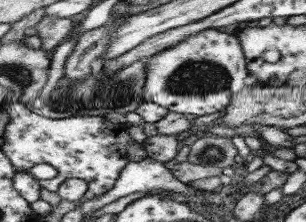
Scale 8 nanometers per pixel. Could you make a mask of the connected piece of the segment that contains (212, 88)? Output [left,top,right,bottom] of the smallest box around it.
[142,29,248,117]

